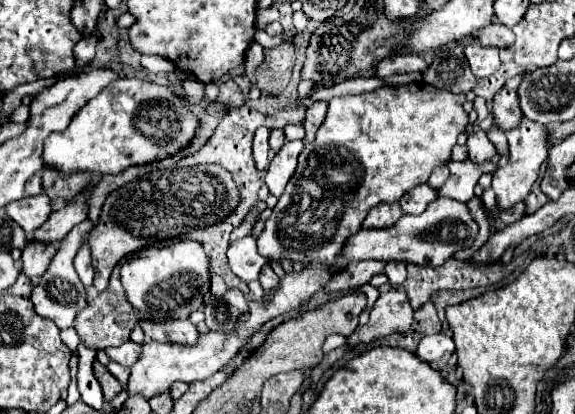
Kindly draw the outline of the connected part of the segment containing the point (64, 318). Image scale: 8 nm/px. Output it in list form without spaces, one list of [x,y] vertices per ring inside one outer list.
[[[85,219],[83,223],[79,223],[63,241],[61,241],[61,247],[57,251],[57,255],[53,257],[49,269],[43,273],[43,277],[39,279],[39,283],[33,287],[33,293],[31,293],[31,301],[35,305],[35,311],[41,315],[41,317],[47,317],[51,321],[55,321],[55,325],[59,329],[66,329],[73,327],[73,319],[75,315],[87,305],[87,293],[85,293],[85,287],[81,283],[81,279],[77,277],[77,271],[73,267],[73,257],[85,237],[85,233],[89,233],[93,229],[93,223],[89,219]]]

